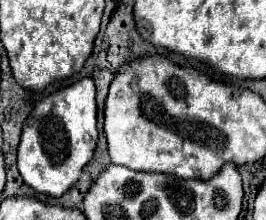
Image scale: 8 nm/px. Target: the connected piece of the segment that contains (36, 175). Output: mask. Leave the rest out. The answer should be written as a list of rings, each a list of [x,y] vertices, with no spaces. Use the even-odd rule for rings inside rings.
[[[86,76],[36,102],[24,122],[18,144],[18,170],[24,182],[36,192],[62,196],[80,178],[84,164],[92,158],[96,140],[96,88],[92,78]]]

